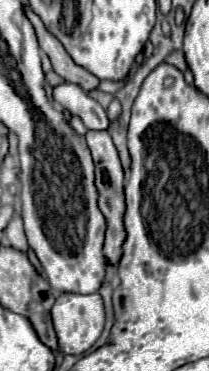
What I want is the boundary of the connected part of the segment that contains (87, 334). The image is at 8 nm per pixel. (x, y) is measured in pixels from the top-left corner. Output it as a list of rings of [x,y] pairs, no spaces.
[[[61,294],[51,308],[59,346],[65,354],[85,354],[101,336],[105,326],[105,310],[99,294]]]

